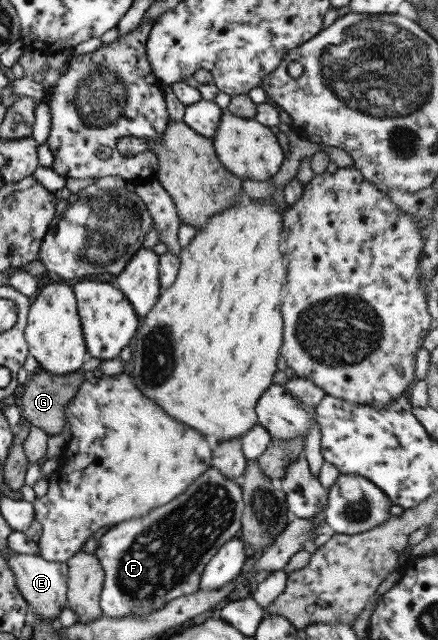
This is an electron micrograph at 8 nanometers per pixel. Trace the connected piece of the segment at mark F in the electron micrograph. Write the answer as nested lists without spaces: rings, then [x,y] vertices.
[[[207,468],[193,483],[175,499],[165,505],[151,509],[149,513],[121,521],[111,526],[97,542],[92,552],[104,570],[104,583],[99,598],[99,609],[105,617],[128,617],[139,615],[147,617],[149,613],[161,609],[167,601],[191,595],[199,589],[199,580],[205,564],[214,553],[240,530],[240,515],[244,503],[240,485],[225,479],[217,469]]]

